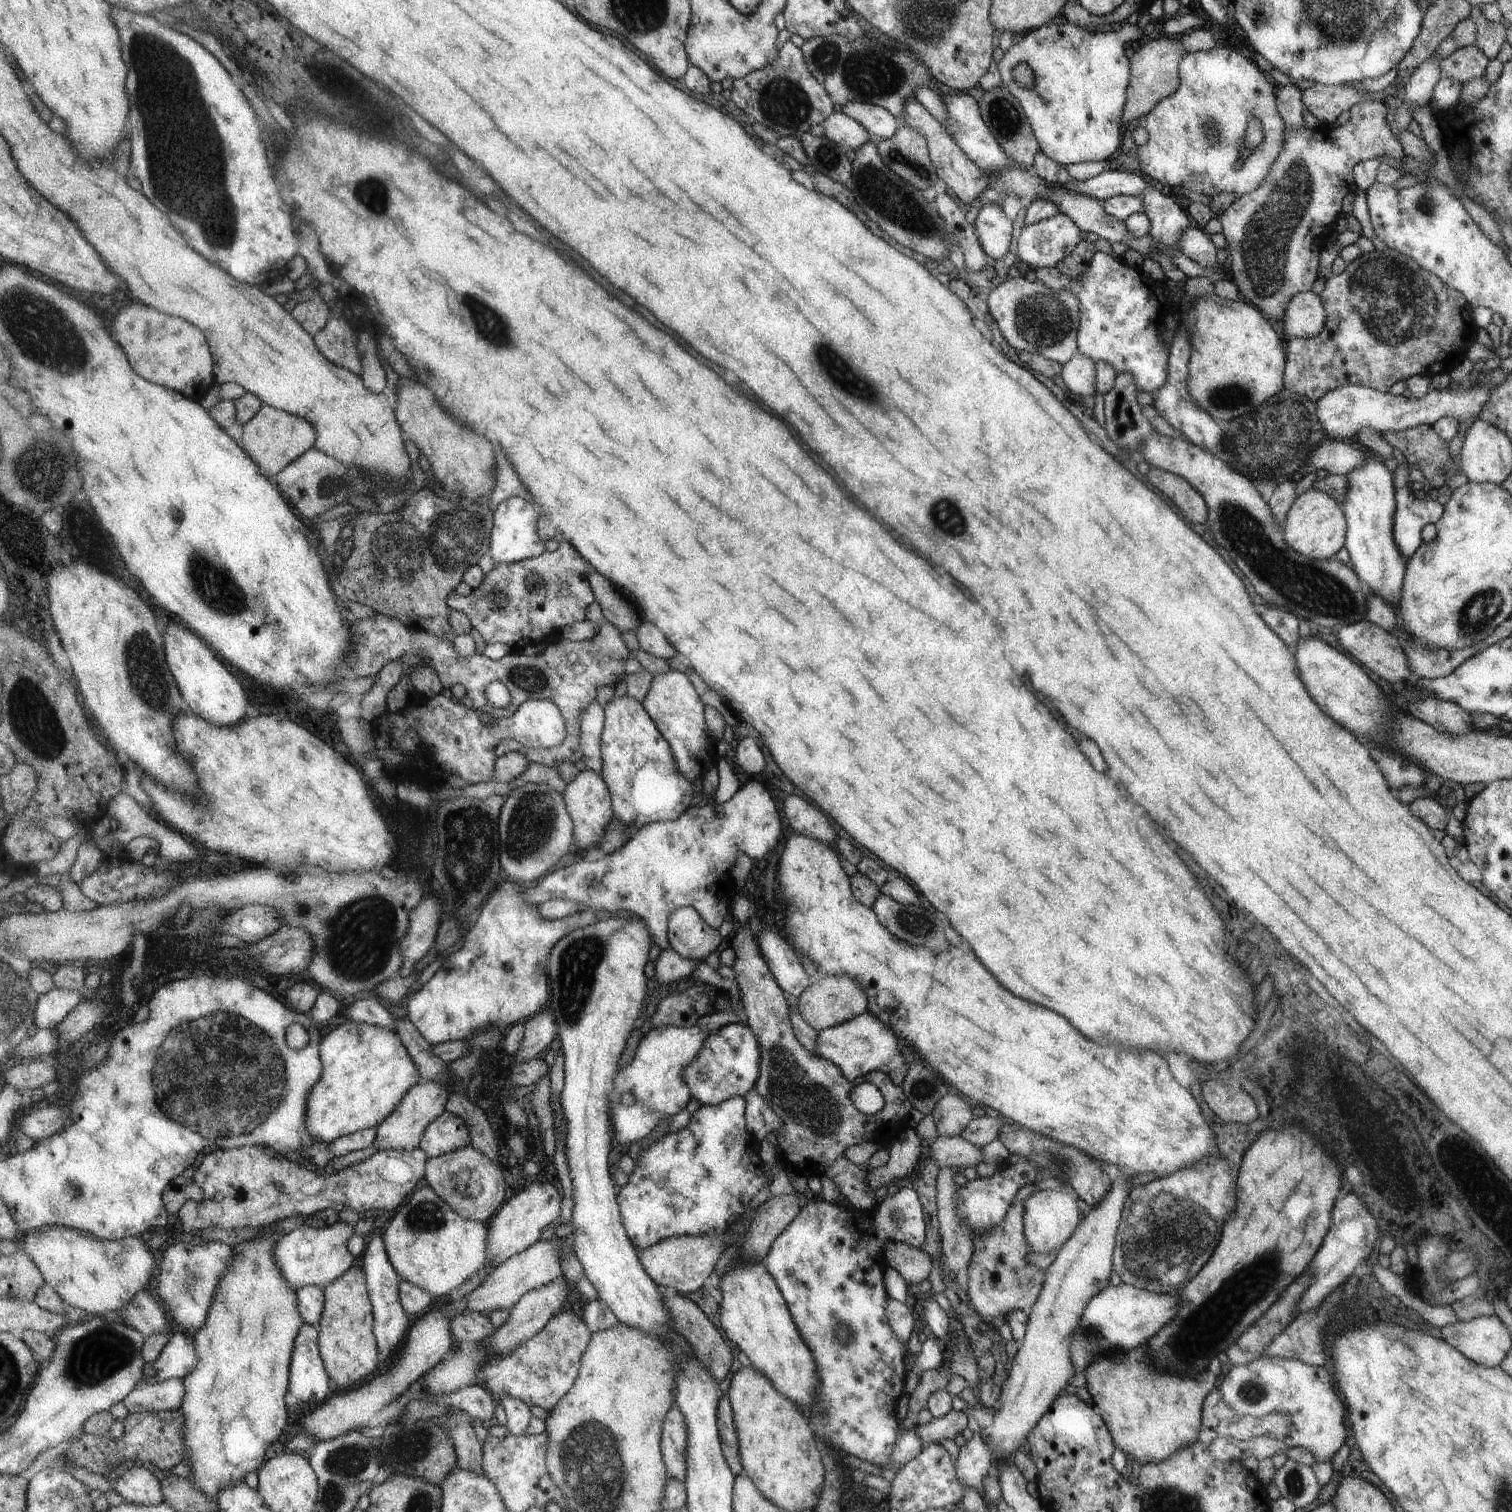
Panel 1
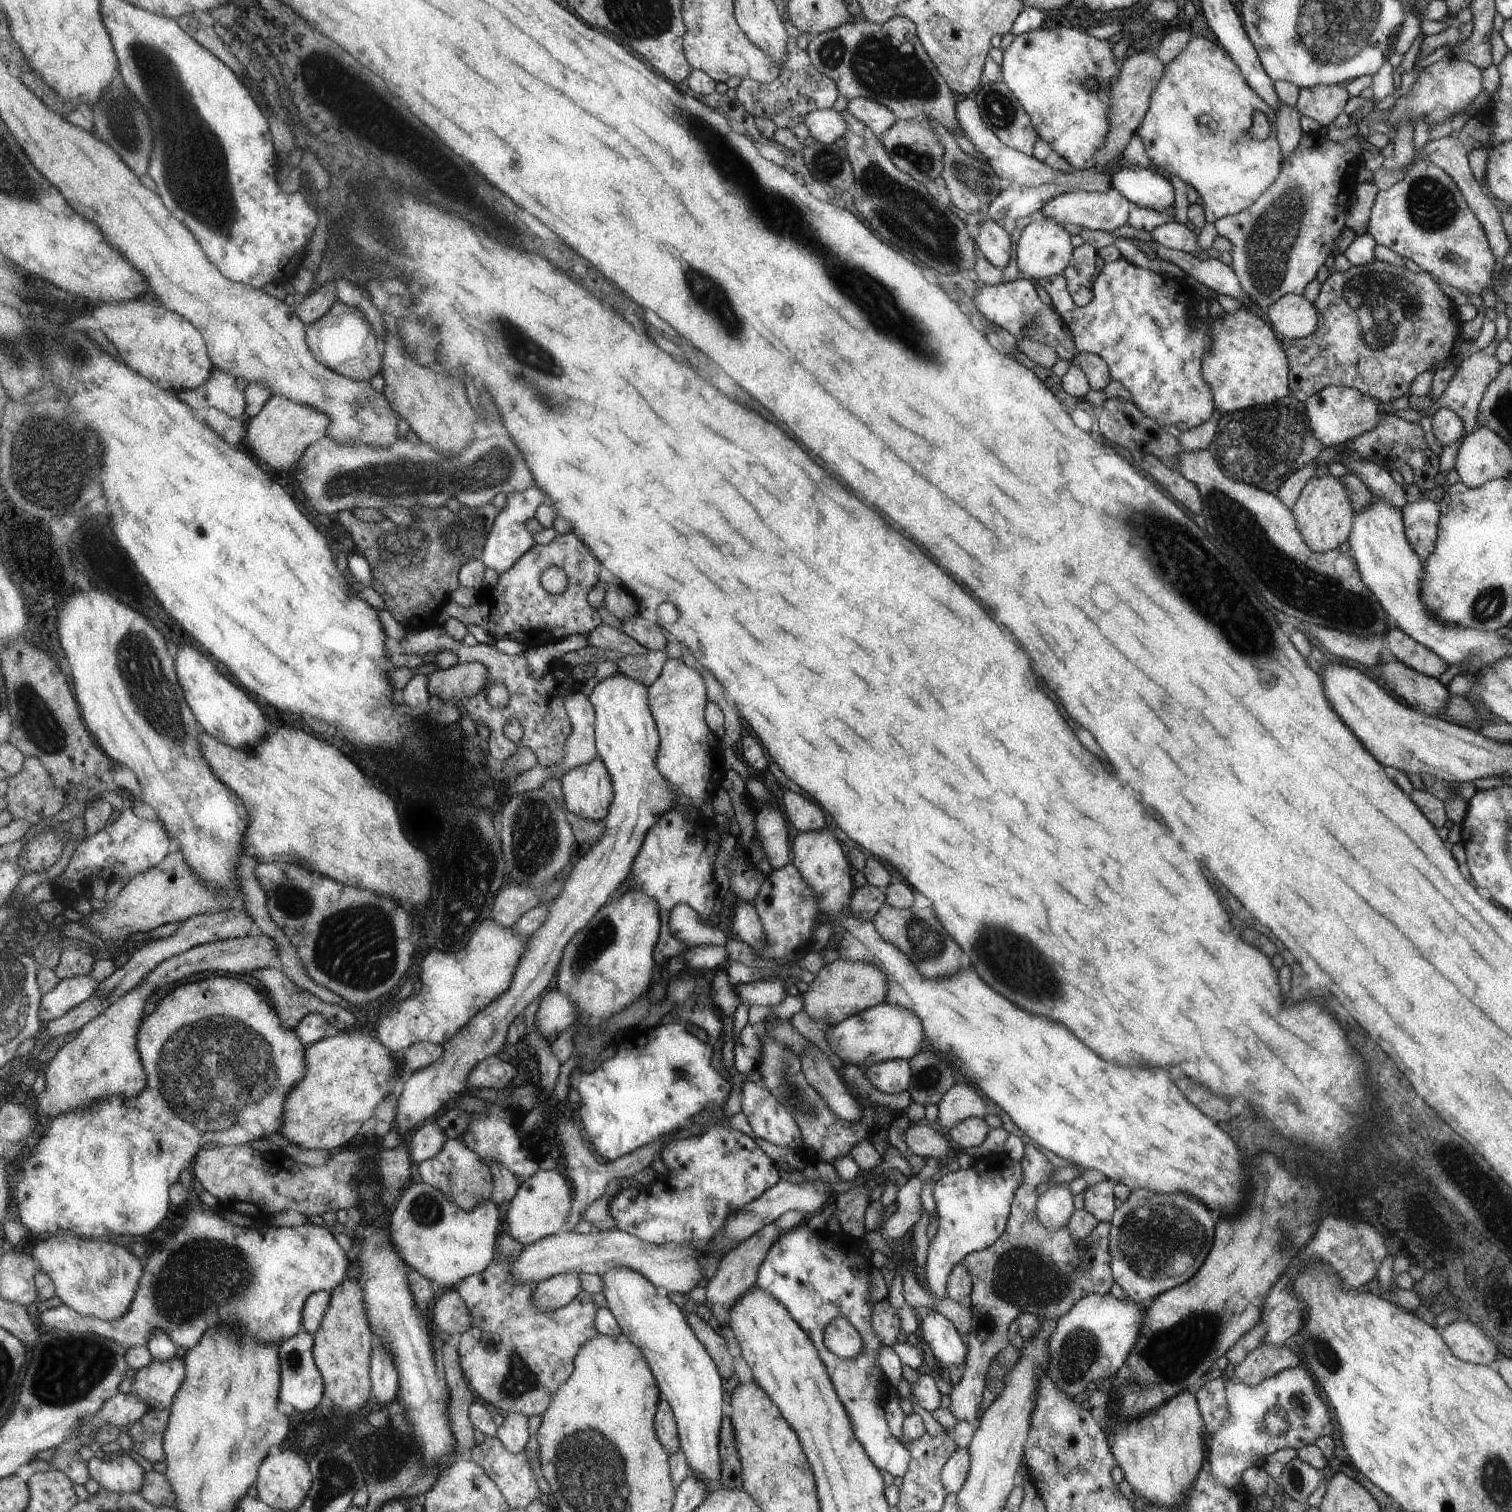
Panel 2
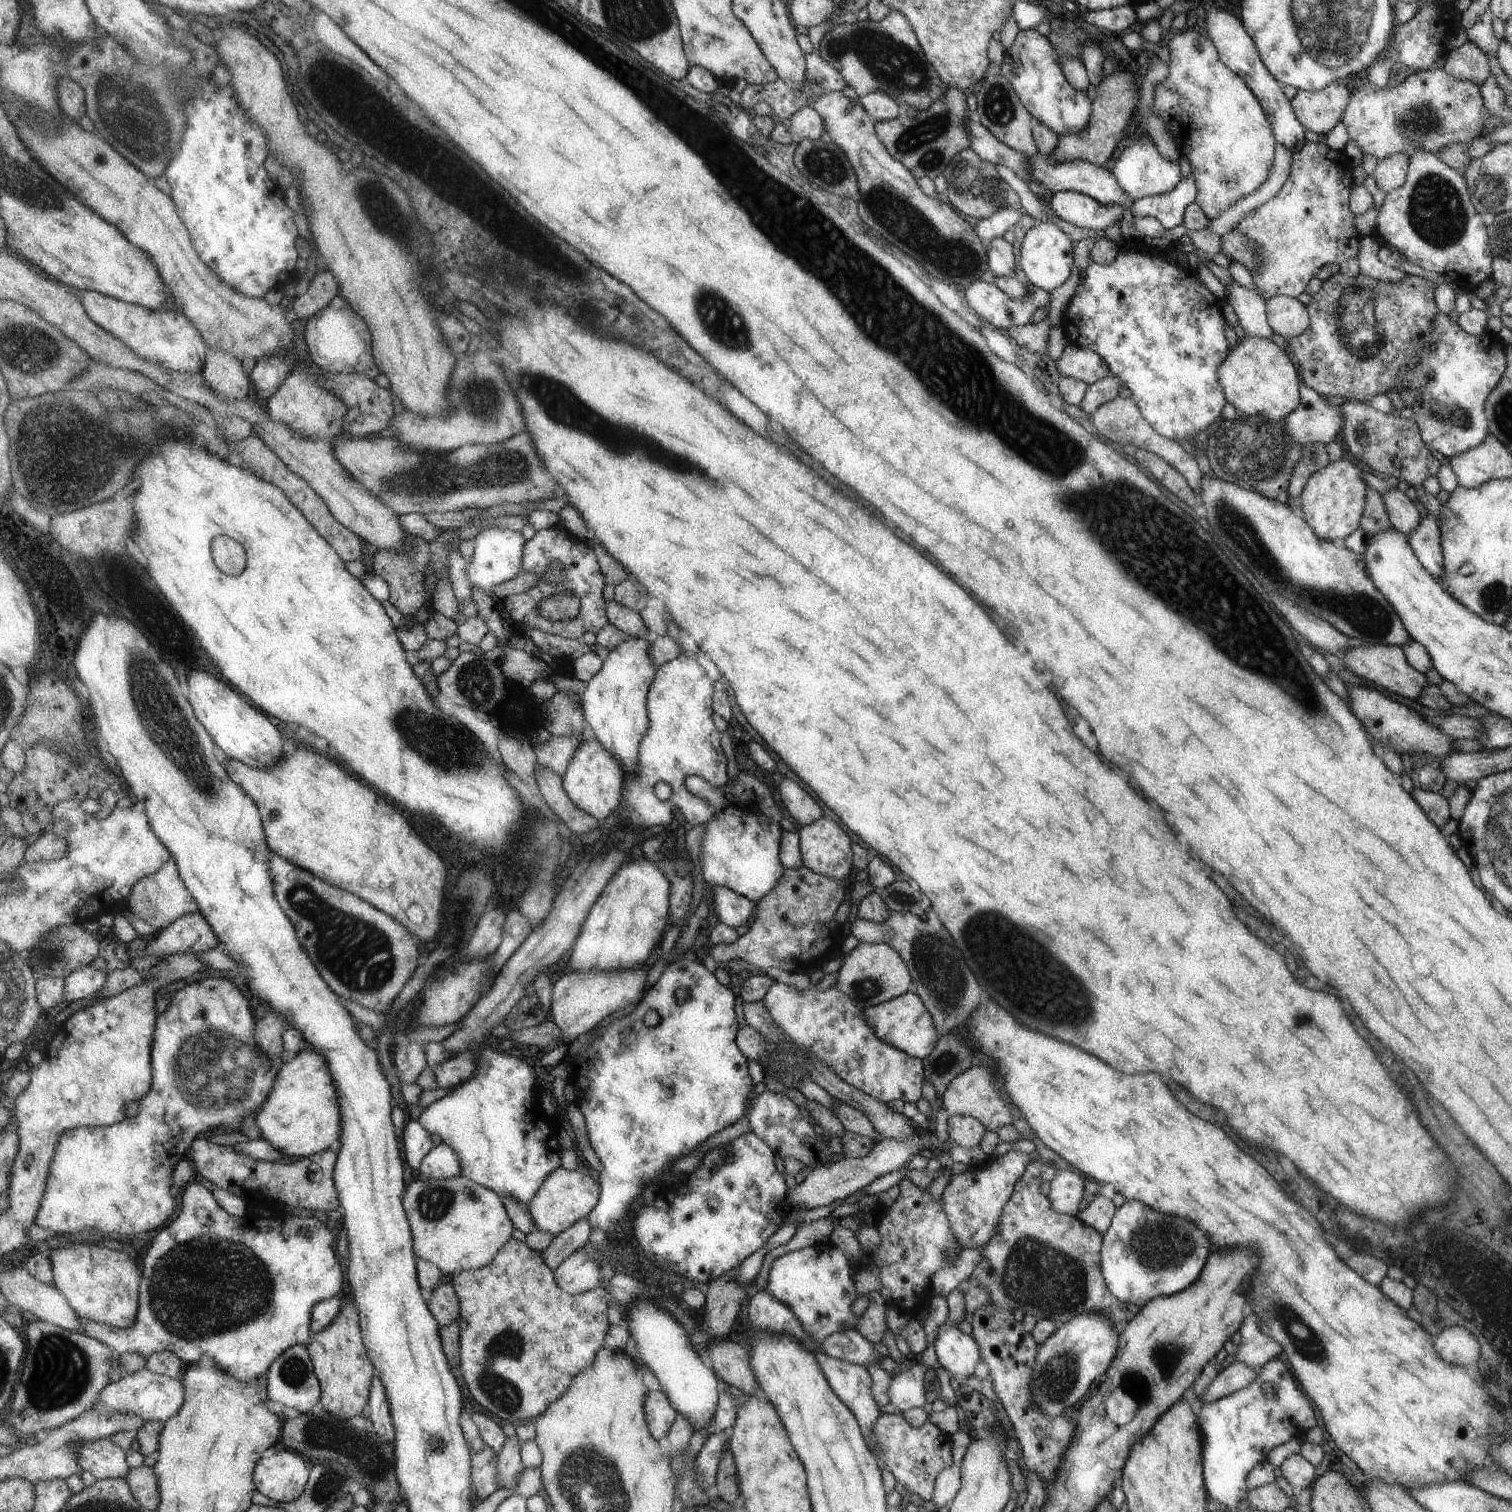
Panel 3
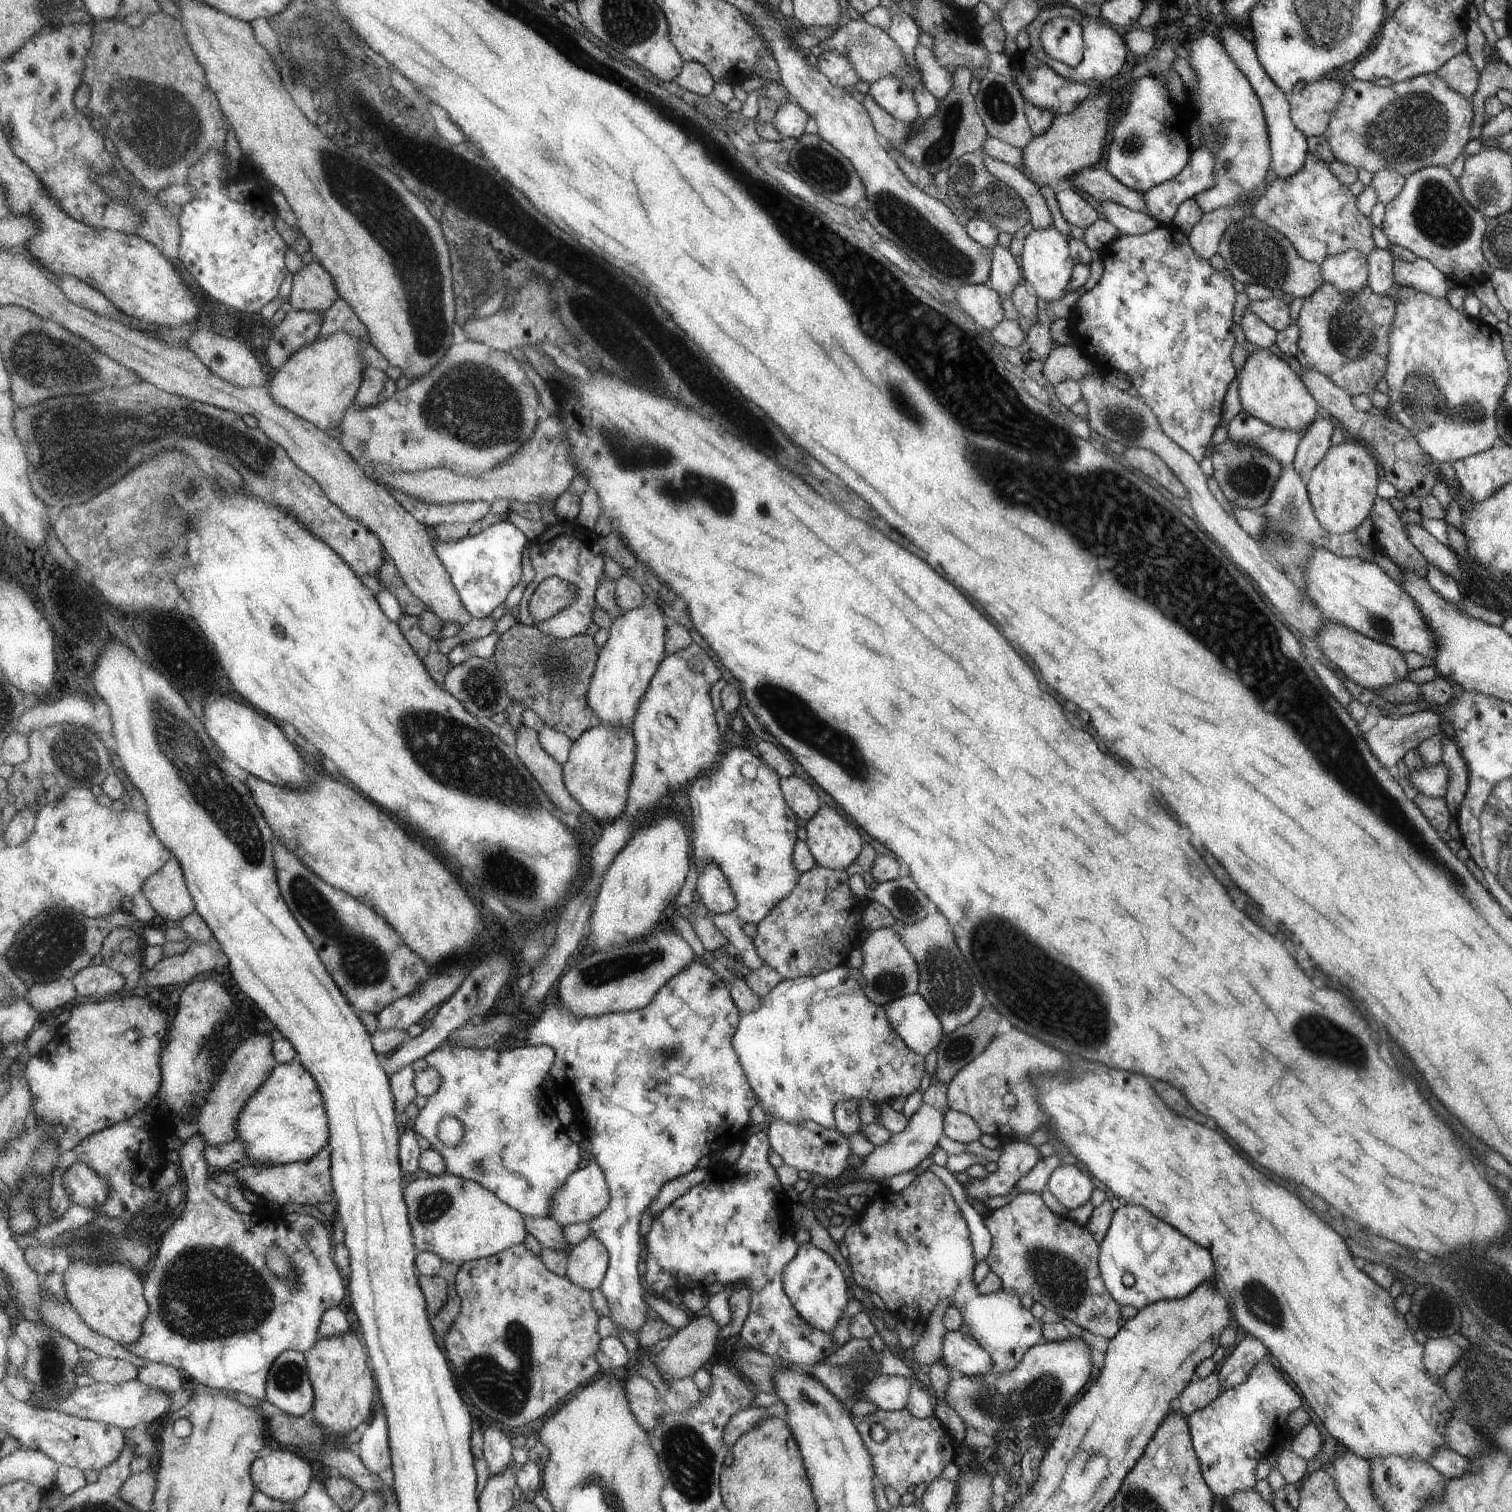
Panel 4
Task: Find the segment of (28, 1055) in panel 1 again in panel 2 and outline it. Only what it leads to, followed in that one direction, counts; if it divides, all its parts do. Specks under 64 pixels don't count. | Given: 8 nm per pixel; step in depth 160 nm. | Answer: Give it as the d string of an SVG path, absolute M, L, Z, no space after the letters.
M97 995L82 1002L79 1006L71 1009L67 1014L47 1024L47 1034L53 1038L65 1036L69 1032L78 1032L97 1018L111 1002L102 995Z

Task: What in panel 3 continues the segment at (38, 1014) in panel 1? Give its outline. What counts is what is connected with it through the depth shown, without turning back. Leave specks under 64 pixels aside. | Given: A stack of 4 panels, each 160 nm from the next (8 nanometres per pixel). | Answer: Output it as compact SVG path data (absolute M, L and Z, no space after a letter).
M90 965L78 968L65 979L66 1000L63 1002L70 1004L99 994L106 985L107 977L108 971L95 970Z

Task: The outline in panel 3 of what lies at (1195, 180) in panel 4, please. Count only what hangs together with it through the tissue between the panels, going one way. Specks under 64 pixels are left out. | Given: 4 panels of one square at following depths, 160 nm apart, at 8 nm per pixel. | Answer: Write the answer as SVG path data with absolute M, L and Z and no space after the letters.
M1190 175L1187 179L1178 182L1178 185L1168 193L1133 200L1130 213L1133 217L1156 218L1163 228L1173 228L1182 224L1185 207L1194 201L1196 192L1194 178Z

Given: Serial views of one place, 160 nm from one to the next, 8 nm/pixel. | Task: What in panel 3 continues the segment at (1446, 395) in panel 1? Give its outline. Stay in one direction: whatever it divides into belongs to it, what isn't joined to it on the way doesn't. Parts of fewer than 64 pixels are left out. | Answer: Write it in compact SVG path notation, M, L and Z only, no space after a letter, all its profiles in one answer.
M1298 379L1299 402L1295 410L1284 418L1286 433L1300 445L1333 441L1343 428L1339 406L1330 404L1322 395Z

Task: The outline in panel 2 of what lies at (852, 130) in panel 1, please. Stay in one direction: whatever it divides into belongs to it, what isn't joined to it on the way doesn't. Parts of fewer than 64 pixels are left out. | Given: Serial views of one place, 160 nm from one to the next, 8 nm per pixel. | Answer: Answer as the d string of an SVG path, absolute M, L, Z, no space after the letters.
M832 108L807 113L803 123L809 130L809 136L820 143L835 143L846 131L842 114Z

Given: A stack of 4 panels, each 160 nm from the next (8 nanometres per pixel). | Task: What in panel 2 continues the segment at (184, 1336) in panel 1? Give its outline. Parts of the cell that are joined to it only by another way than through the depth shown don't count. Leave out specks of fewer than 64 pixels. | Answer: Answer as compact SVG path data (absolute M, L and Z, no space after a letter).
M184 1354L173 1362L153 1362L136 1372L129 1394L141 1398L148 1410L170 1410L185 1382Z

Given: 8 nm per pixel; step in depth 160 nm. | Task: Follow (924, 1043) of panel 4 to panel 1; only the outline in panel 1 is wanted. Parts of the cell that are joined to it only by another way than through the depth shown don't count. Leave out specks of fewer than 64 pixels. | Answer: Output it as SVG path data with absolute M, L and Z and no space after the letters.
M867 1012L842 1024L821 1029L814 1046L816 1055L827 1061L828 1065L838 1067L847 1079L857 1078L872 1070L884 1069L886 1062L899 1049L899 1040L890 1027Z

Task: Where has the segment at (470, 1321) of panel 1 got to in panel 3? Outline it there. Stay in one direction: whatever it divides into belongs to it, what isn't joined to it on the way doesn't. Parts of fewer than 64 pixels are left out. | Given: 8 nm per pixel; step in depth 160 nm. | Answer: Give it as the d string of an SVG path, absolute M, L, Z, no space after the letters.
M440 1284L429 1301L430 1309L437 1322L443 1327L453 1324L460 1318L462 1306L457 1291L452 1284Z

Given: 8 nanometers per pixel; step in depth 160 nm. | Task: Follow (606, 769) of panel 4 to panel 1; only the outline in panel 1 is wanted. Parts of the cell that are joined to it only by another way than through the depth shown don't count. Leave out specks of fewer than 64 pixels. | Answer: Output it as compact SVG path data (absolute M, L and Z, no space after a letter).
M585 768L579 772L575 780L567 785L564 797L574 819L574 835L576 838L574 842L579 849L589 852L603 840L610 822L616 817L612 792L605 779L597 771Z

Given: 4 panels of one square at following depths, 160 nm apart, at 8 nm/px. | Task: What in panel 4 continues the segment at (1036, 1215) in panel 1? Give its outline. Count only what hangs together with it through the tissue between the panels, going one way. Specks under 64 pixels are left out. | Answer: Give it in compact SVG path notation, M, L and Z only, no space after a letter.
M1063 1164L1051 1171L1045 1188L1069 1211L1089 1200L1093 1184L1079 1168Z

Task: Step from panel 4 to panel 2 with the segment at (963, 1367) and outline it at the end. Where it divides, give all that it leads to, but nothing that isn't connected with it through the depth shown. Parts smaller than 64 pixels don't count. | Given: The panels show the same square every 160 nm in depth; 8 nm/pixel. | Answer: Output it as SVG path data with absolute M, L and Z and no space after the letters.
M929 1311L921 1320L921 1326L918 1329L920 1342L925 1346L928 1354L940 1362L942 1369L947 1371L950 1366L963 1366L967 1358L968 1348L963 1342L957 1329L947 1318L937 1311Z

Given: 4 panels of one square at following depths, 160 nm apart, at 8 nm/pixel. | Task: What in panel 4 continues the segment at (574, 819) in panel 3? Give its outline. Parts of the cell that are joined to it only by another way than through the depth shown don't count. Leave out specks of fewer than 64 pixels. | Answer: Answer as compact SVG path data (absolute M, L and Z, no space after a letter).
M521 726L515 744L517 754L559 809L576 816L581 814L584 810L582 804L566 788L564 764L544 749L538 734L531 728Z

